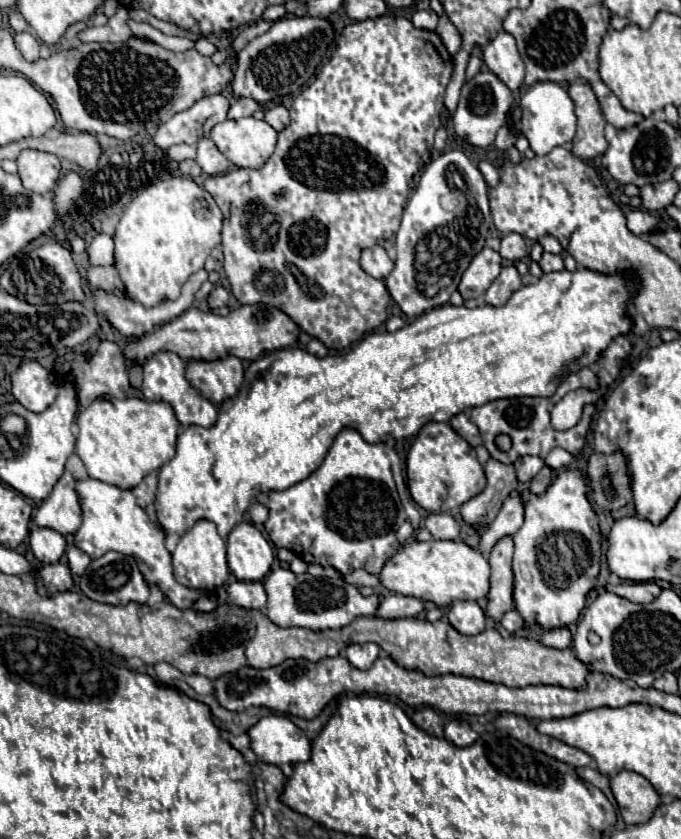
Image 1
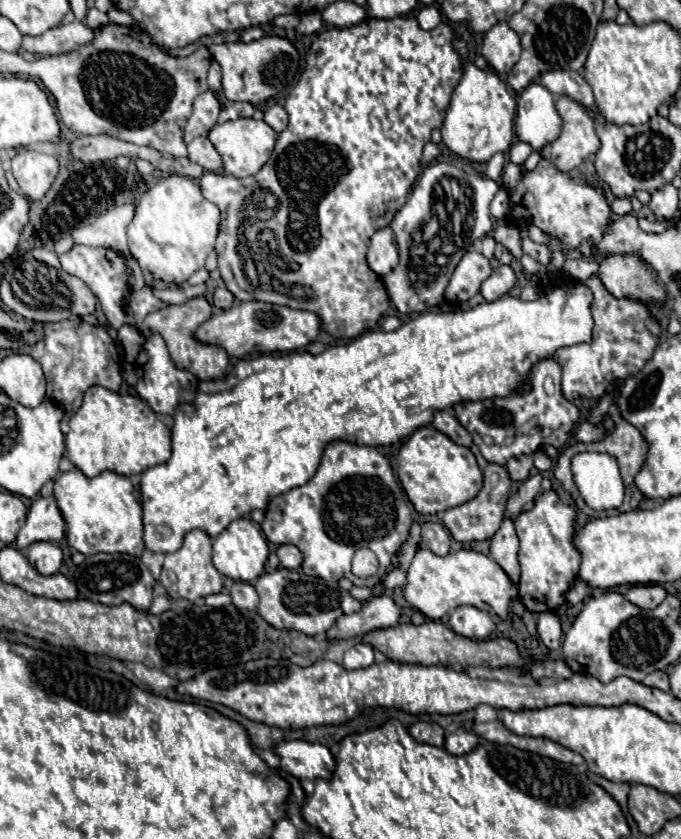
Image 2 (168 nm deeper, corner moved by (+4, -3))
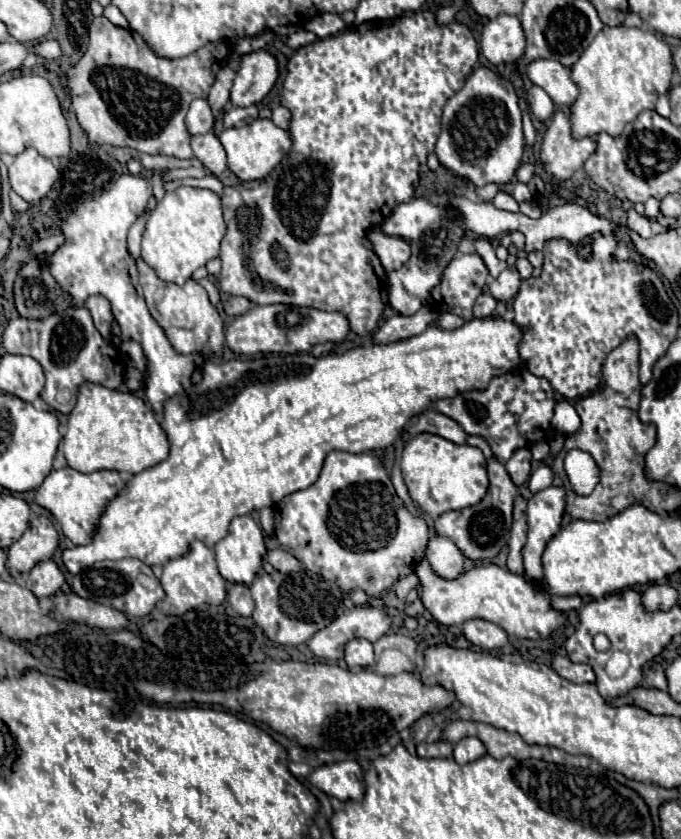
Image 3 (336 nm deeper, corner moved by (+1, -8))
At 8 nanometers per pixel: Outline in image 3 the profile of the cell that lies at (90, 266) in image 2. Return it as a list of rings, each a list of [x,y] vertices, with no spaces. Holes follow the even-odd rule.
[[[123,174],[99,198],[87,198],[79,202],[61,220],[65,244],[43,260],[43,268],[53,274],[57,284],[71,296],[75,304],[83,304],[87,296],[93,294],[105,296],[111,302],[113,316],[121,326],[121,334],[135,342],[141,338],[143,352],[149,360],[145,374],[145,394],[153,404],[153,410],[161,412],[167,398],[187,390],[201,380],[203,356],[199,354],[199,362],[195,362],[195,354],[175,352],[163,328],[149,314],[143,300],[143,290],[135,278],[135,260],[127,252],[127,232],[137,216],[145,210],[151,194],[151,184],[145,178]]]

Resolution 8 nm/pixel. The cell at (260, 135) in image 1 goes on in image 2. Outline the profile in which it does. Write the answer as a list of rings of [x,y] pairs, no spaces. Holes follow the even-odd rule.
[[[236,119],[236,121],[226,121],[222,125],[214,125],[212,131],[208,133],[208,139],[220,153],[226,173],[234,177],[250,177],[250,175],[256,175],[262,169],[262,165],[268,161],[268,157],[272,155],[276,133],[264,121]]]

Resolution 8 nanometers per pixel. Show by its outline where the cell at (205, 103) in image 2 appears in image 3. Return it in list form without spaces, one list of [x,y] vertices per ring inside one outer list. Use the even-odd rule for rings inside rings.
[[[197,98],[191,102],[191,108],[189,108],[187,118],[185,118],[189,134],[205,134],[207,130],[213,128],[213,120],[215,118],[213,118],[213,112],[211,112],[207,100]]]

